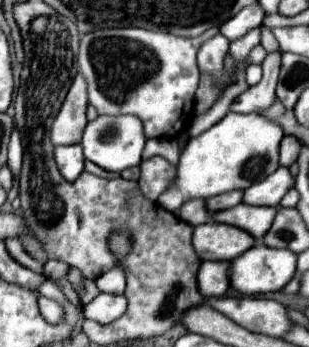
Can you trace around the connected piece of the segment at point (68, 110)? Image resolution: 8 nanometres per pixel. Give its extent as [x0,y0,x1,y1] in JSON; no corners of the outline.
[51,75,87,147]

